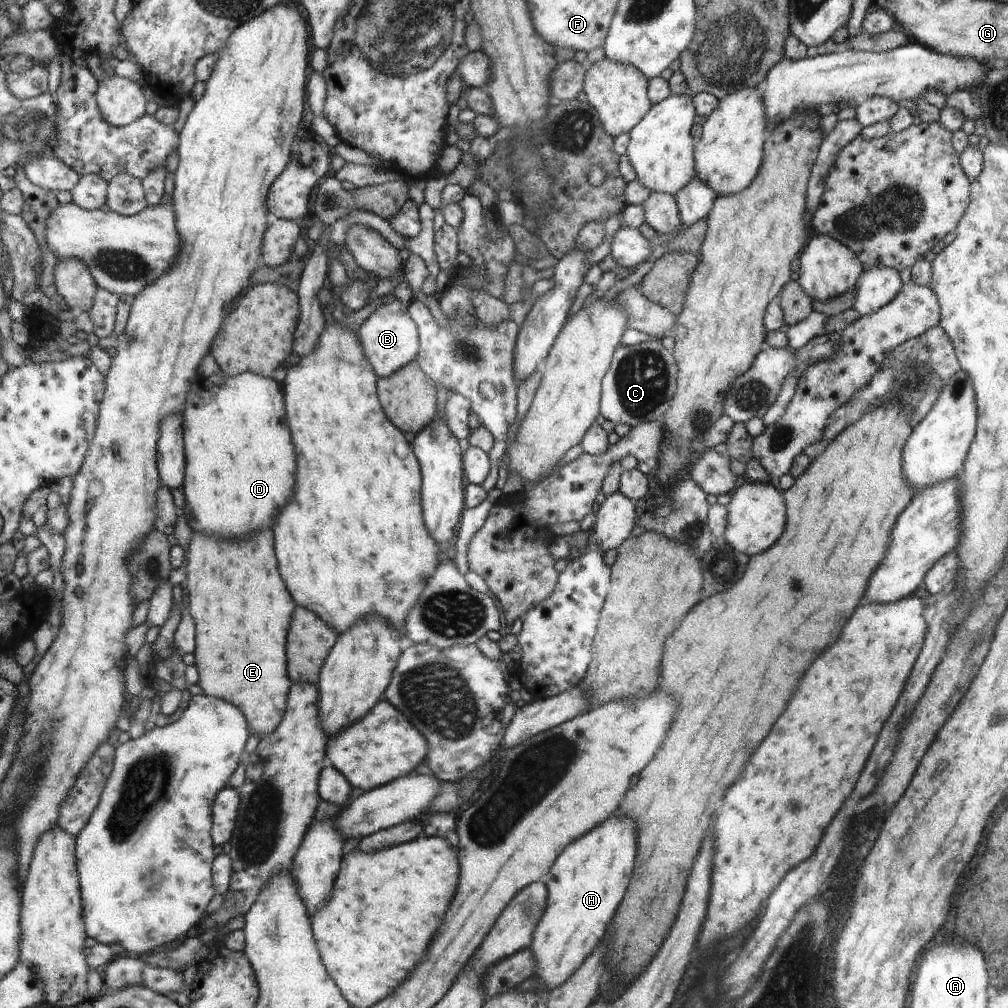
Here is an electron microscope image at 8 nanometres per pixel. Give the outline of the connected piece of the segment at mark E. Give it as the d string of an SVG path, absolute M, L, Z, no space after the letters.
M270 528L256 532L256 536L246 536L240 540L222 540L212 534L195 533L188 552L188 588L192 594L192 614L198 624L198 668L202 674L202 688L206 694L220 696L238 704L240 712L248 716L247 724L252 735L270 736L274 728L283 723L287 710L286 696L293 686L286 676L286 630L290 624L290 614L294 610L294 600L288 594L274 556L274 536Z

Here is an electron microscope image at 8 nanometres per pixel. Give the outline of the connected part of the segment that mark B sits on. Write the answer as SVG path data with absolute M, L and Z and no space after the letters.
M398 298L377 308L357 331L367 359L371 361L372 369L380 379L395 375L397 371L418 358L418 334L418 325L410 315L410 309Z

